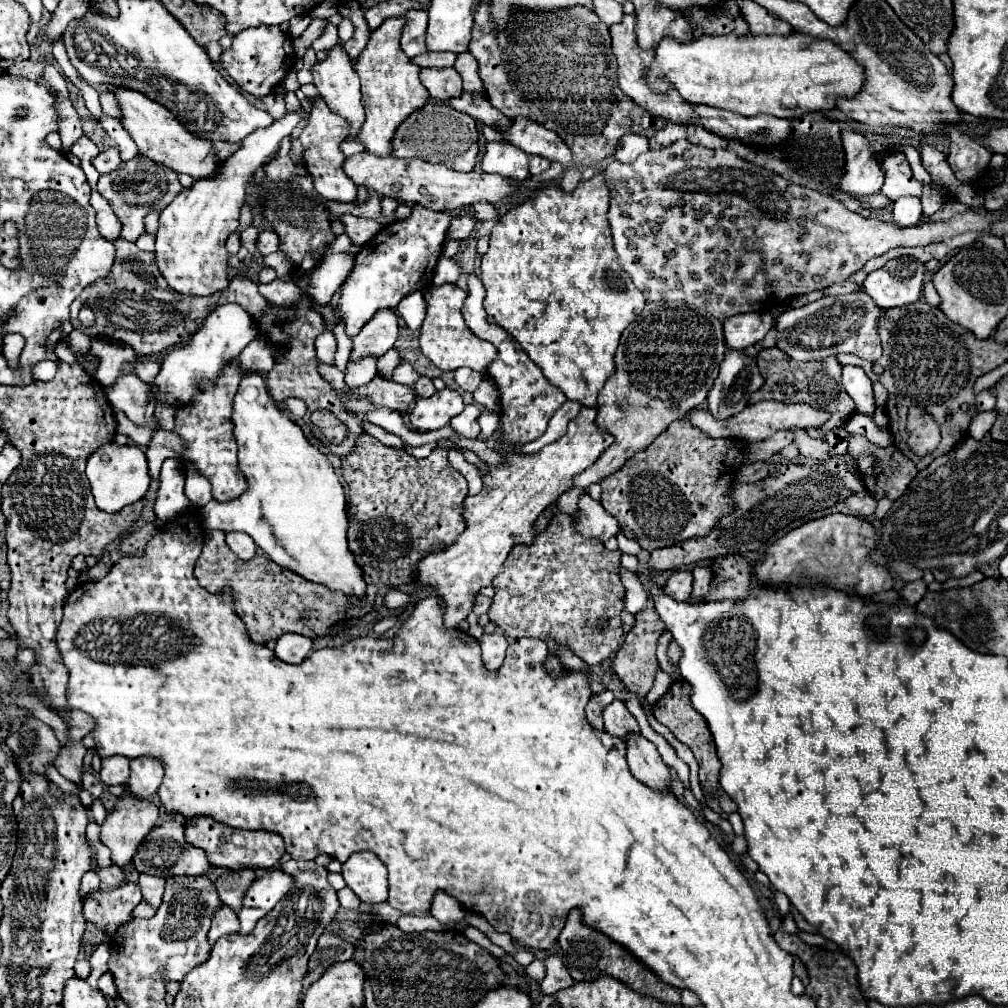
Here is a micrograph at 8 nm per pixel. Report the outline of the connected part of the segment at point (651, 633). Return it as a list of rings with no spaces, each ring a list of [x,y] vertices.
[[[648,602],[646,610],[636,614],[636,626],[628,632],[624,644],[620,646],[620,650],[614,656],[612,668],[614,668],[614,672],[620,676],[620,680],[626,684],[626,688],[632,694],[646,696],[648,690],[652,688],[652,682],[654,682],[654,676],[656,676],[656,668],[658,668],[656,642],[658,642],[658,636],[660,636],[662,630],[664,630],[664,624],[662,624],[662,620],[658,620],[658,616],[656,616],[656,612],[652,608],[652,602]]]

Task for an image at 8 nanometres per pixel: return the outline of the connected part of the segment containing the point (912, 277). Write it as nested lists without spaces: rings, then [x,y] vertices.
[[[896,256],[864,280],[864,292],[868,292],[880,308],[912,304],[922,296],[922,290],[924,264],[912,256]]]

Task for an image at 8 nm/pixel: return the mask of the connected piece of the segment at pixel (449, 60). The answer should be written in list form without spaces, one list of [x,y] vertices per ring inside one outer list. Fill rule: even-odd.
[[[430,50],[412,58],[412,62],[418,64],[420,68],[424,68],[424,66],[438,66],[438,68],[454,66],[454,60],[456,60],[456,54],[452,54],[452,52],[430,52]]]

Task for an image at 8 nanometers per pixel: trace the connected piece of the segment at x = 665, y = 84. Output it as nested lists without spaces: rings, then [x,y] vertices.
[[[792,32],[790,36],[734,36],[734,34],[728,34],[728,36],[700,36],[696,38],[694,42],[690,44],[680,44],[676,40],[662,40],[658,44],[658,50],[656,50],[656,58],[648,70],[648,84],[656,90],[656,92],[666,92],[672,86],[678,88],[680,96],[684,100],[688,100],[690,104],[708,104],[708,106],[718,106],[718,108],[726,108],[730,112],[738,112],[738,114],[744,114],[744,116],[756,116],[756,114],[772,114],[772,116],[778,116],[778,118],[798,118],[798,116],[804,116],[804,114],[810,114],[814,110],[830,110],[836,106],[836,98],[840,96],[854,96],[862,82],[864,82],[864,68],[848,54],[844,52],[838,44],[834,42],[828,42],[828,40],[818,40],[818,38],[812,38],[812,36],[804,36],[800,32]]]

